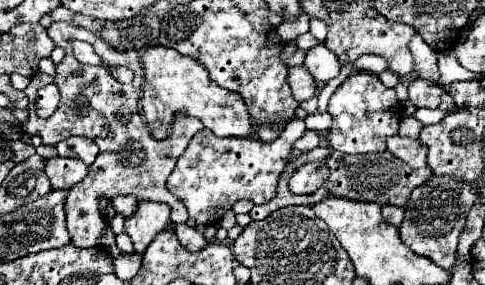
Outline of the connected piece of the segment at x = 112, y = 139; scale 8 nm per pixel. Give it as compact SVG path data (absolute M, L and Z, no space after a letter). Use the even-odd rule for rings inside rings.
M53 22L49 26L49 36L55 42L55 46L65 48L65 58L57 64L57 76L49 78L47 74L35 74L25 88L25 94L29 98L29 120L23 124L25 132L31 136L39 136L41 144L55 146L57 142L70 136L89 136L99 146L99 156L91 164L87 178L73 186L65 200L65 212L67 212L67 230L71 234L71 240L79 248L95 248L101 246L103 230L107 228L107 220L103 218L99 210L99 200L113 200L117 196L135 196L137 200L153 200L153 202L165 202L171 209L170 220L172 223L186 223L187 210L185 206L171 196L171 192L165 188L165 180L175 168L177 158L185 152L189 140L203 128L203 124L197 118L179 116L173 124L173 134L165 140L155 140L145 120L141 118L137 110L139 102L139 78L143 78L143 68L137 52L117 52L109 44L105 44L95 34L87 32L85 28L71 26L69 22ZM71 40L85 40L95 48L95 52L101 56L103 64L99 66L87 66L77 62L73 56ZM111 66L127 66L133 70L135 80L131 84L121 84L113 72ZM55 82L61 92L59 108L49 118L39 118L35 114L35 100L37 90L41 90L45 84Z

